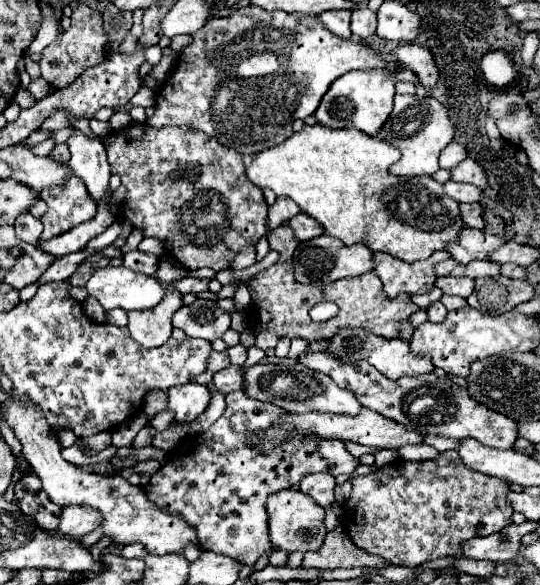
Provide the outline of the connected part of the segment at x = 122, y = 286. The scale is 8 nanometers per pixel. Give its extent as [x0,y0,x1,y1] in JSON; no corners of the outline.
[86,265,164,309]

